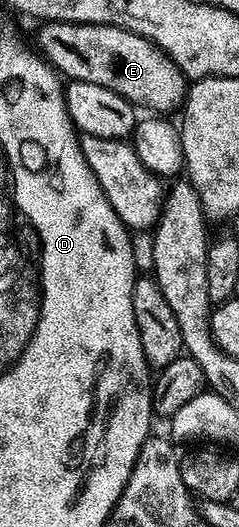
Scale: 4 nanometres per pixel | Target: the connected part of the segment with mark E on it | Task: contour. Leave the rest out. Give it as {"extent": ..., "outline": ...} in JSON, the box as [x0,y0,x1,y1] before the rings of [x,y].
{"extent":[38,21,186,113],"outline":[[[46,21],[39,27],[42,27],[38,31],[41,58],[59,76],[75,83],[104,85],[104,89],[120,93],[120,97],[139,108],[151,107],[154,113],[177,112],[185,104],[186,76],[155,43],[144,37],[116,25]]]}

